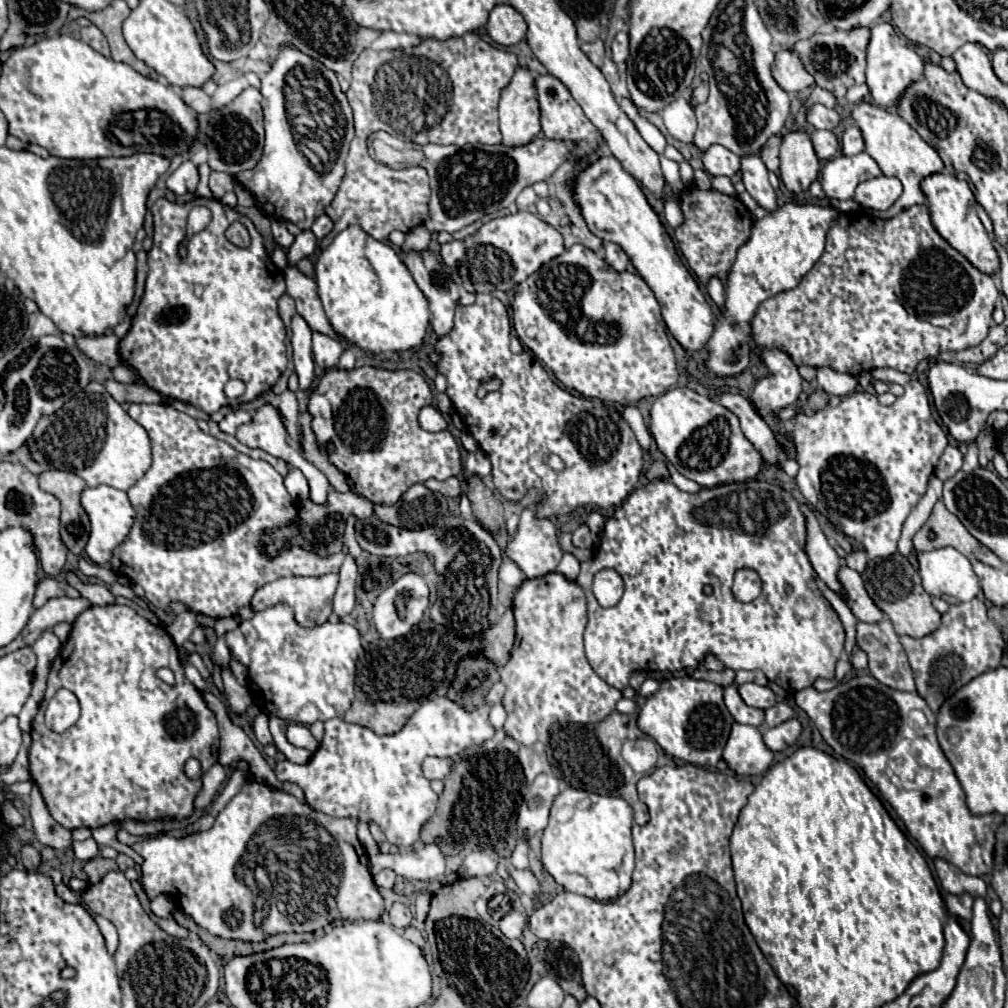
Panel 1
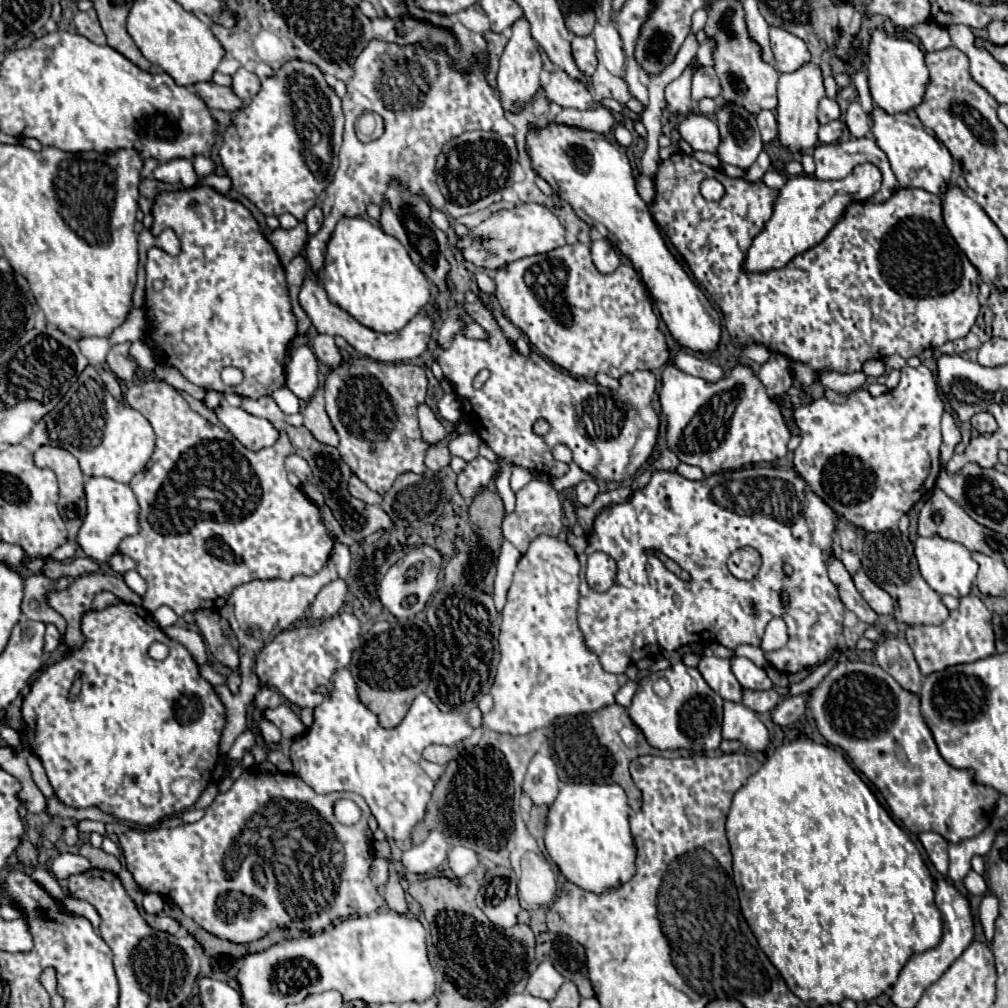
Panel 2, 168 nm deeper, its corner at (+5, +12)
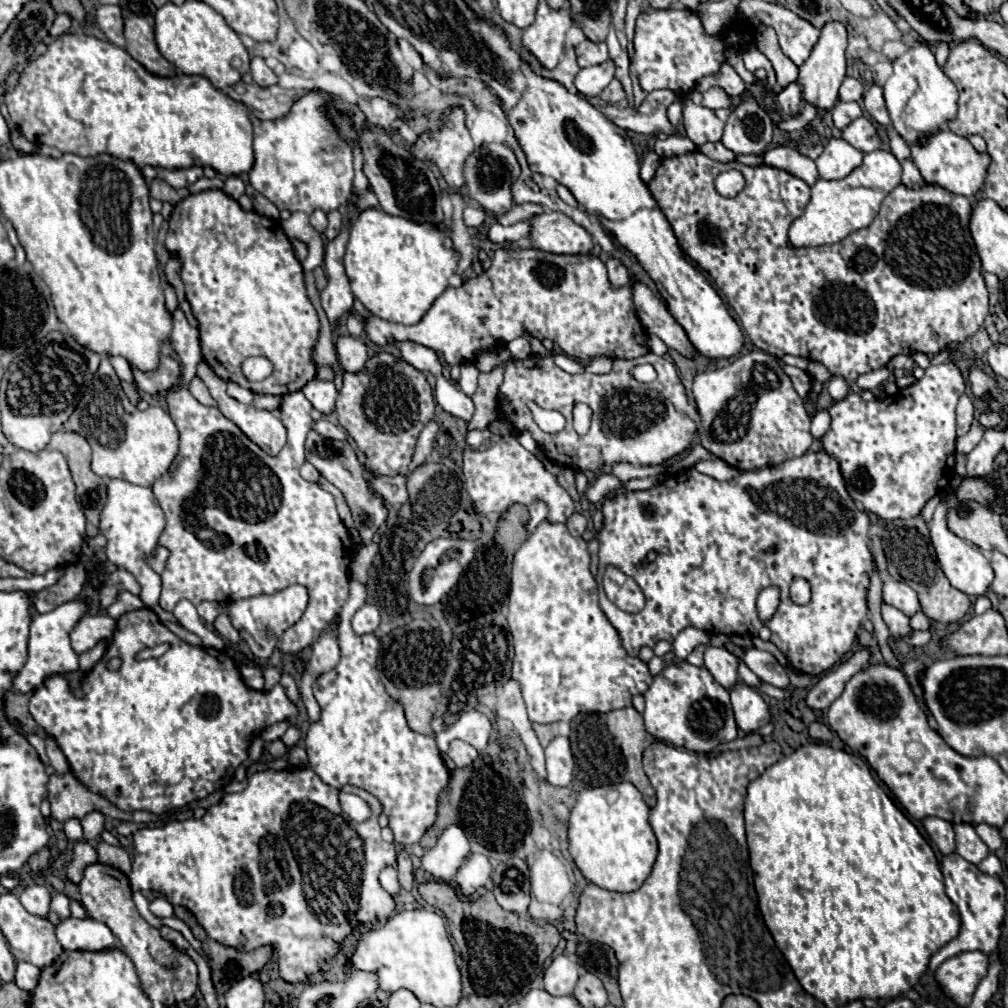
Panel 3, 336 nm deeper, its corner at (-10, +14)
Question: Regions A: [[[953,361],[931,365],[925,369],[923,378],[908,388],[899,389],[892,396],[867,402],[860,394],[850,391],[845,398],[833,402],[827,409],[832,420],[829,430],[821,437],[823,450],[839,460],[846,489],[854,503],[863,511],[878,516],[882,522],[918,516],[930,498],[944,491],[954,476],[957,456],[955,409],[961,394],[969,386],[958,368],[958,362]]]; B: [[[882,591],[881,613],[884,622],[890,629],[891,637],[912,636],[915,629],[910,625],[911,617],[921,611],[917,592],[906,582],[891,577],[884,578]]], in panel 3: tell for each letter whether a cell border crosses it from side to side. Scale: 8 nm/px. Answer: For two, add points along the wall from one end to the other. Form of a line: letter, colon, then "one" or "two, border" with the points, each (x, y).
A: one
B: two, border (883, 603), (897, 607), (910, 617)

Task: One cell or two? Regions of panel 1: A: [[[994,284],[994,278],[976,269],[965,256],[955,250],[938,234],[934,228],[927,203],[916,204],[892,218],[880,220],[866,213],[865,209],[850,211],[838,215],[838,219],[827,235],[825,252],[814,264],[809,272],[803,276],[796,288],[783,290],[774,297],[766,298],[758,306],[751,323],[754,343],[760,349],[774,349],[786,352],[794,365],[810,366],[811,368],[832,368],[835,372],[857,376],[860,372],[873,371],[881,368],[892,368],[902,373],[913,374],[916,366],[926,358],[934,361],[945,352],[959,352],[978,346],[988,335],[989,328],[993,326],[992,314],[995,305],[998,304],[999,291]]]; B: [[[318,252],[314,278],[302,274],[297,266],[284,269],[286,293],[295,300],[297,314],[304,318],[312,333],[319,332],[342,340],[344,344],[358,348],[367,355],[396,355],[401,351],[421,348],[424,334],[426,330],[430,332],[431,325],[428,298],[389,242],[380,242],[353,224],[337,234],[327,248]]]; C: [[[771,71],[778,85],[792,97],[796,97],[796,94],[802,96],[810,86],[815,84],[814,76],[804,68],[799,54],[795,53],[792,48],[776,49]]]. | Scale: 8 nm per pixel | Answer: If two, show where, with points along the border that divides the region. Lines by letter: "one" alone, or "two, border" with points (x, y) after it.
A: one
B: two, border (314, 278), (317, 286), (317, 296), (322, 304), (323, 312), (331, 327), (342, 339)
C: one

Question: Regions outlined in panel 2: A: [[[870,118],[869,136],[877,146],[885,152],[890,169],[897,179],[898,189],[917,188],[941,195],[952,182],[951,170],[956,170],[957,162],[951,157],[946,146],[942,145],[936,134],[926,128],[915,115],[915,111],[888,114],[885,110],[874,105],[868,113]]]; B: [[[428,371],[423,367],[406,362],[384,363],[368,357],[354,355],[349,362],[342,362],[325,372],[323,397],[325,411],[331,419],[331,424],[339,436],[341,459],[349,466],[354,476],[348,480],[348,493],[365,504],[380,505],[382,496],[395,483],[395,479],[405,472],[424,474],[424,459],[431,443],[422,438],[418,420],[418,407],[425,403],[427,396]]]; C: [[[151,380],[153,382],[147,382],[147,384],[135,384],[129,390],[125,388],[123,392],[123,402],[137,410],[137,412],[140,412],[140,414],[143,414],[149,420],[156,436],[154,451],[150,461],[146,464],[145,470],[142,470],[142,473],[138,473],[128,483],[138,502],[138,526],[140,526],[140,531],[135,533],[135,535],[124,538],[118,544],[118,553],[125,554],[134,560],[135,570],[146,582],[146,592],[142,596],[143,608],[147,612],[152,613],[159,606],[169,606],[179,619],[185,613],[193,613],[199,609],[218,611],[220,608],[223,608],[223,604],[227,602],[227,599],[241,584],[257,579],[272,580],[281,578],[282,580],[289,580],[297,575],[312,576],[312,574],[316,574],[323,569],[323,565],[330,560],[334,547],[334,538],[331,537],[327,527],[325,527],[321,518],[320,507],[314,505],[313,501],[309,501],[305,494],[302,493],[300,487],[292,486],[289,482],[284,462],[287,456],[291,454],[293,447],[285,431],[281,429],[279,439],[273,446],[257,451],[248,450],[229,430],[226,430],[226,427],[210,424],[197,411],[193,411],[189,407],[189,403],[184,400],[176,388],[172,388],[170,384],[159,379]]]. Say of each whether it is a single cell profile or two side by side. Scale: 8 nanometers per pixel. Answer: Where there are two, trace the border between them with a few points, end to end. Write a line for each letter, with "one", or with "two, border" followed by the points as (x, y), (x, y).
A: one
B: two, border (354, 475), (368, 485), (381, 496)
C: one

